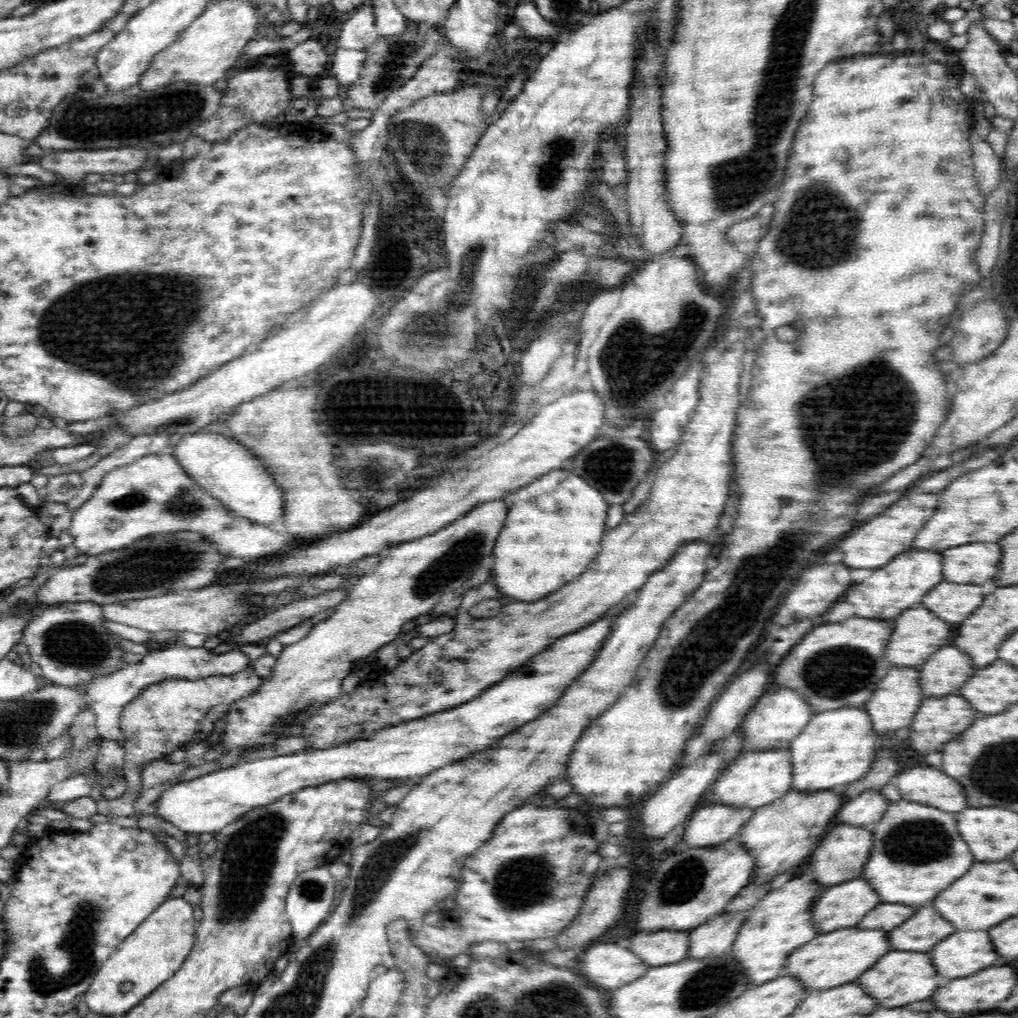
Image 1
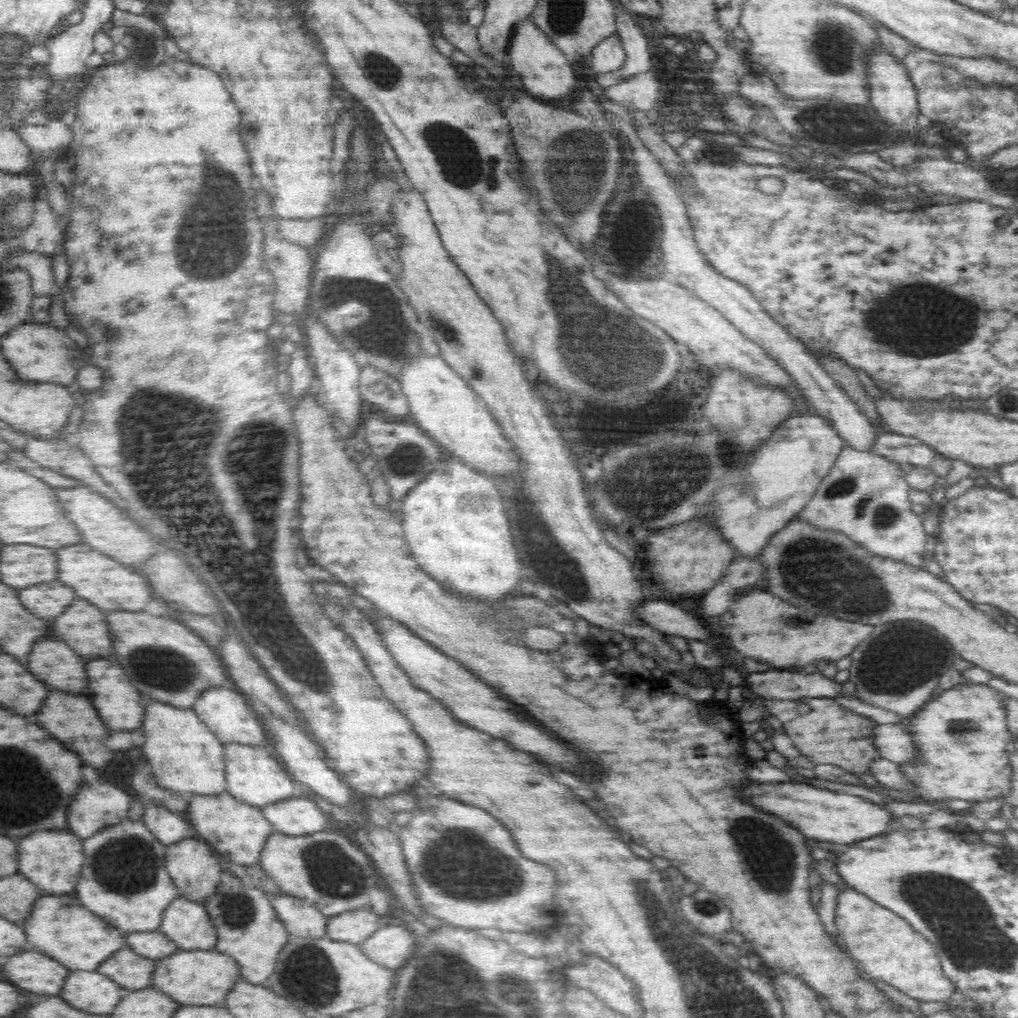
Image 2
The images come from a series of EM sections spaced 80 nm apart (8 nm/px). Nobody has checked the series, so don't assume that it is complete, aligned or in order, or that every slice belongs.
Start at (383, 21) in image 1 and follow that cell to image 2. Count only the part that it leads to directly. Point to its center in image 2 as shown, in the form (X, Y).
(609, 54)

